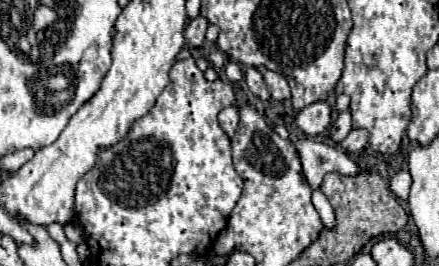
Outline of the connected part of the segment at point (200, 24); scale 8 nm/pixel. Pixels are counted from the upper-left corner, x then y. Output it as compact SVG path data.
M198 16L198 18L190 20L188 26L186 26L186 32L184 32L188 44L190 46L202 46L206 30L208 30L208 20L204 16Z

